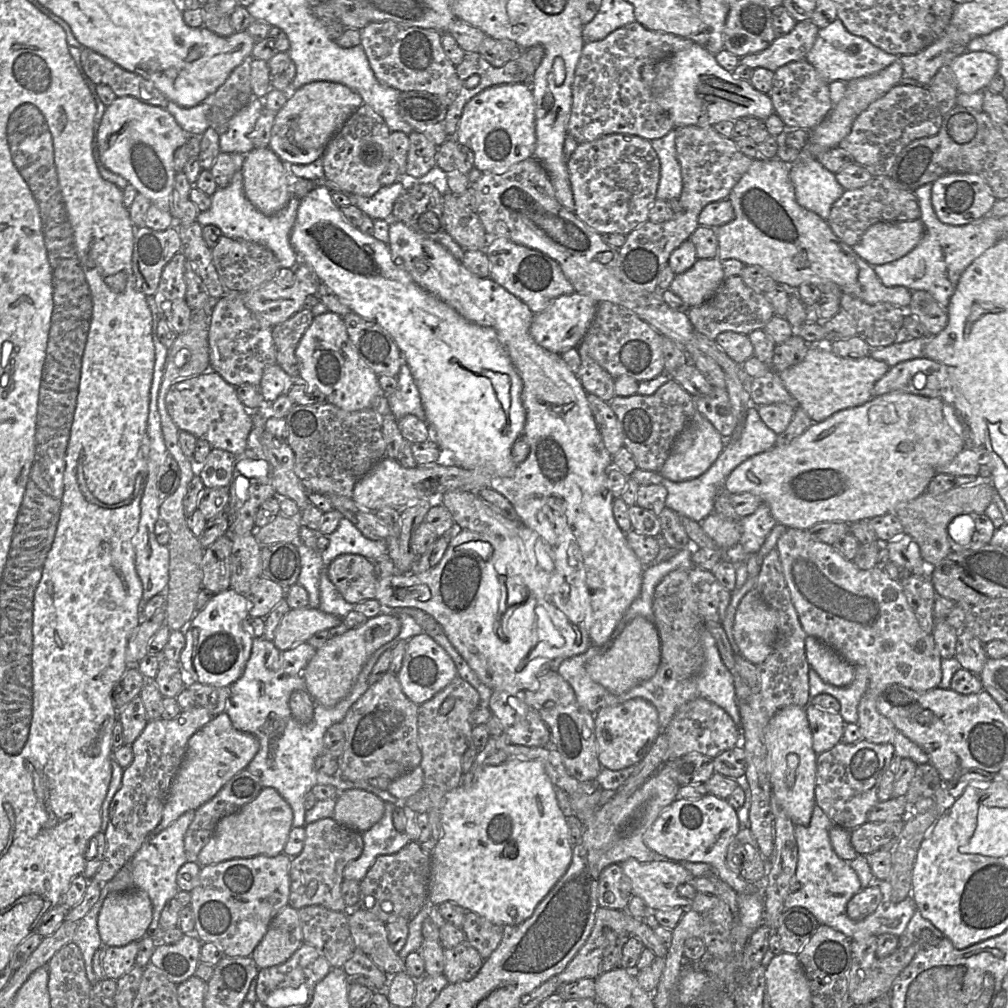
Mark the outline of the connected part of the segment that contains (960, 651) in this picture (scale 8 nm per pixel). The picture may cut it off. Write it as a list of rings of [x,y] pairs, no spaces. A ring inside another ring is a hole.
[[[962,628],[957,636],[956,653],[954,657],[964,668],[975,675],[979,675],[988,659],[984,644],[971,632]]]

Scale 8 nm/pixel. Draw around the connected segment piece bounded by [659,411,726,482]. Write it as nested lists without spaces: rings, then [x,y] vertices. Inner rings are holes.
[[[697,411],[687,427],[676,438],[659,474],[673,482],[695,479],[712,466],[721,454],[725,442],[726,439],[721,436],[712,423]]]

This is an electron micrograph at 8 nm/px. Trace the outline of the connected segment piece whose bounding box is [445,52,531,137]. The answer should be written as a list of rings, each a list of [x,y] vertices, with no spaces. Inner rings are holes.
[[[465,52],[462,61],[455,66],[461,82],[456,99],[447,107],[445,132],[454,137],[465,104],[488,87],[512,83],[530,83],[531,77],[519,64],[518,58],[501,67],[494,67],[478,52]]]

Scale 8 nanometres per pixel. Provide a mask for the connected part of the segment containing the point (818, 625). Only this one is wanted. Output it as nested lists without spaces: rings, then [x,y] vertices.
[[[787,528],[778,539],[776,550],[792,603],[807,636],[819,639],[855,667],[864,666],[868,670],[869,684],[860,699],[856,723],[862,738],[874,744],[892,744],[898,731],[878,711],[877,698],[890,685],[900,685],[917,692],[926,692],[939,686],[942,657],[933,634],[922,630],[907,602],[901,583],[892,579],[885,570],[875,566],[861,570],[853,560],[844,558],[832,545],[814,540],[807,530]]]

